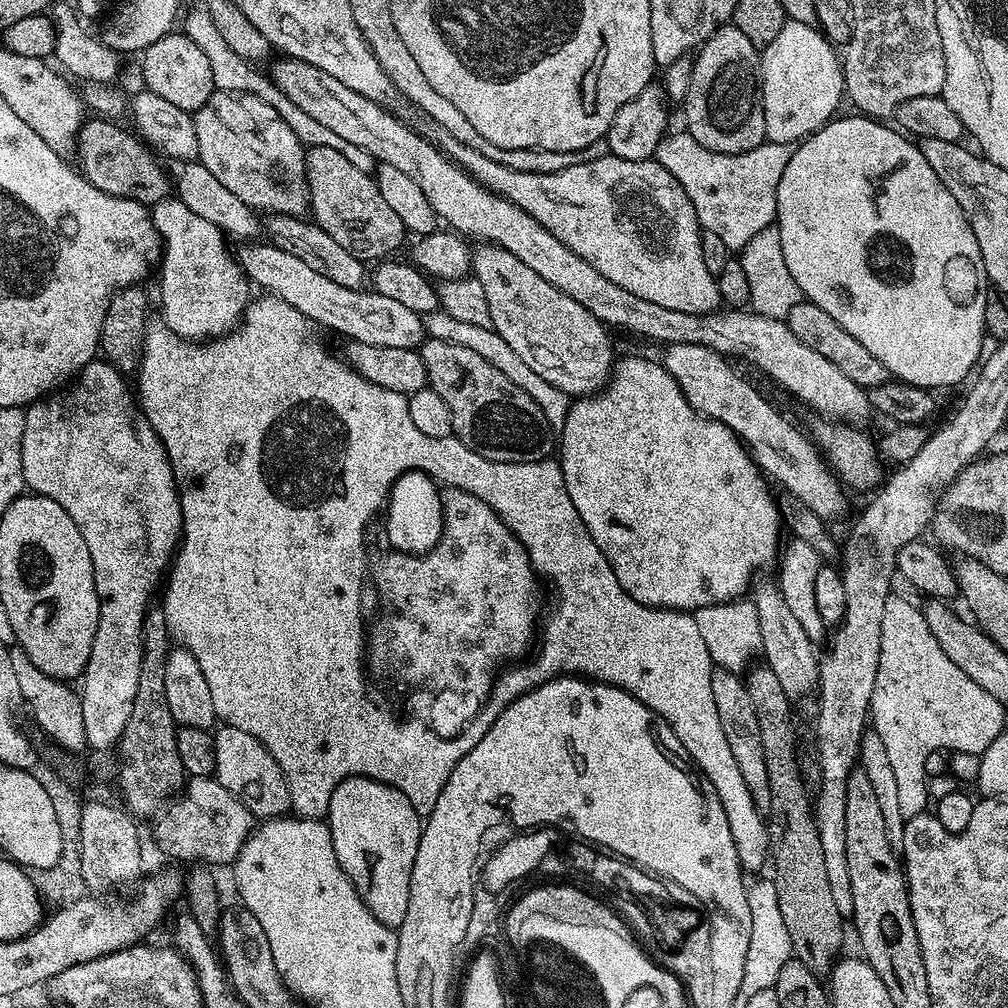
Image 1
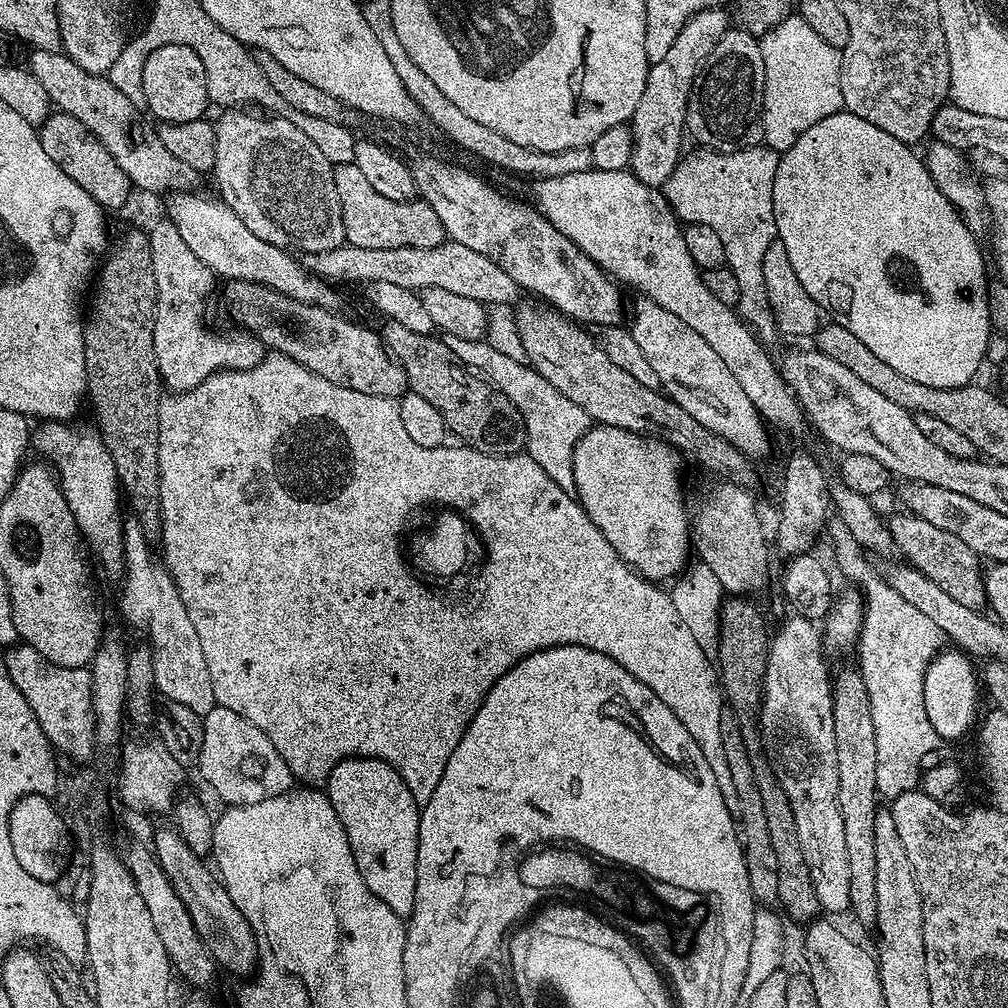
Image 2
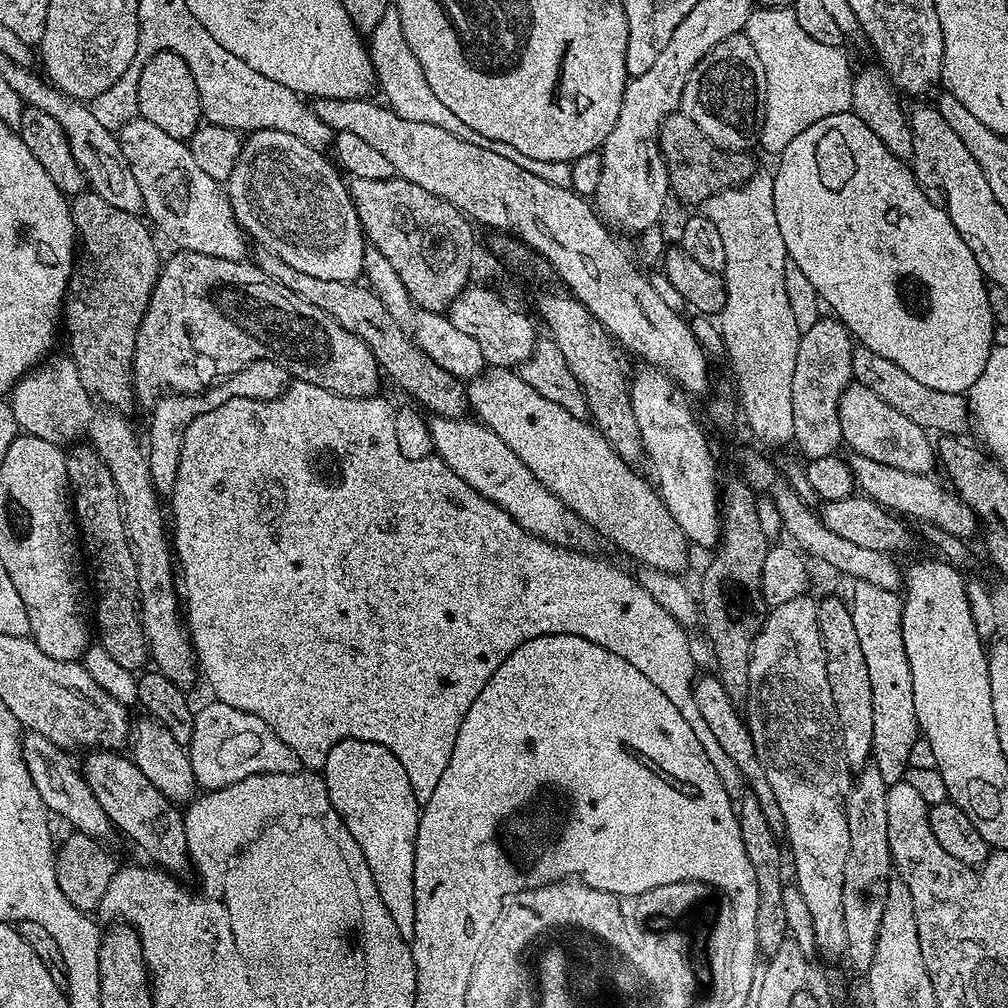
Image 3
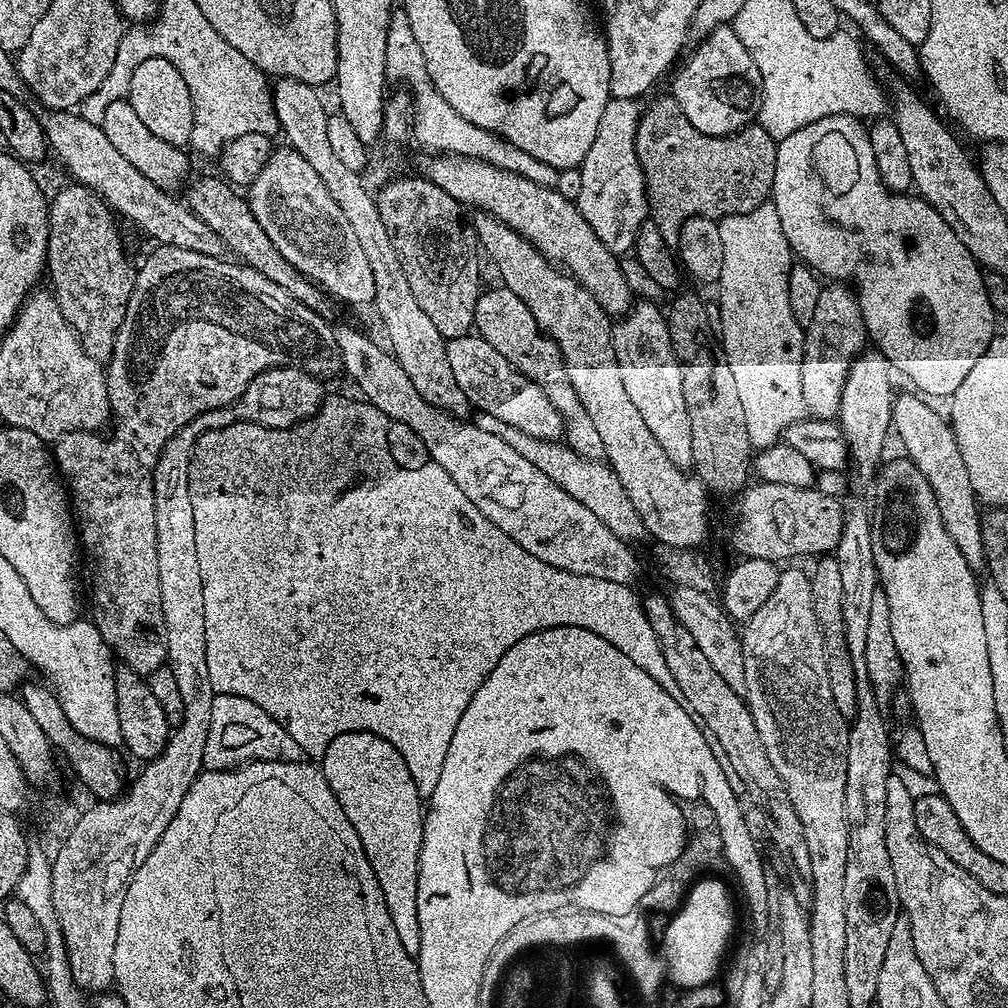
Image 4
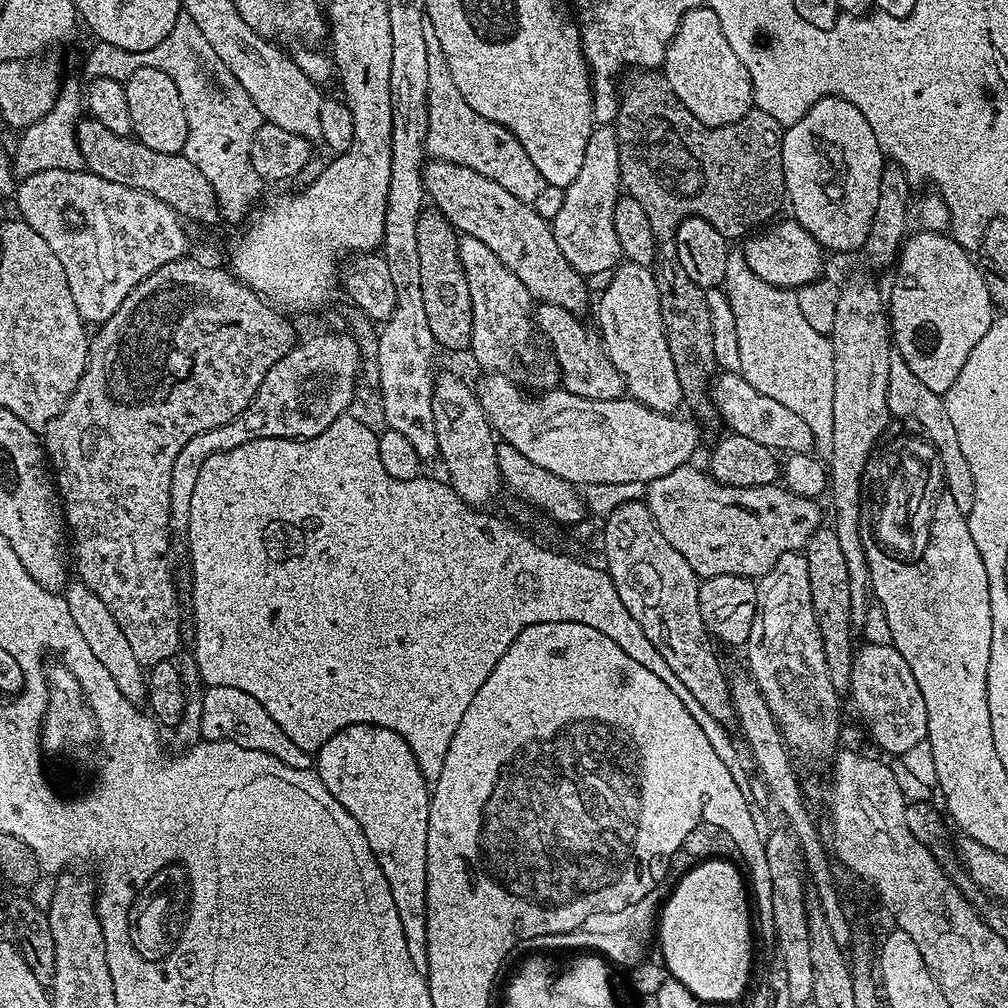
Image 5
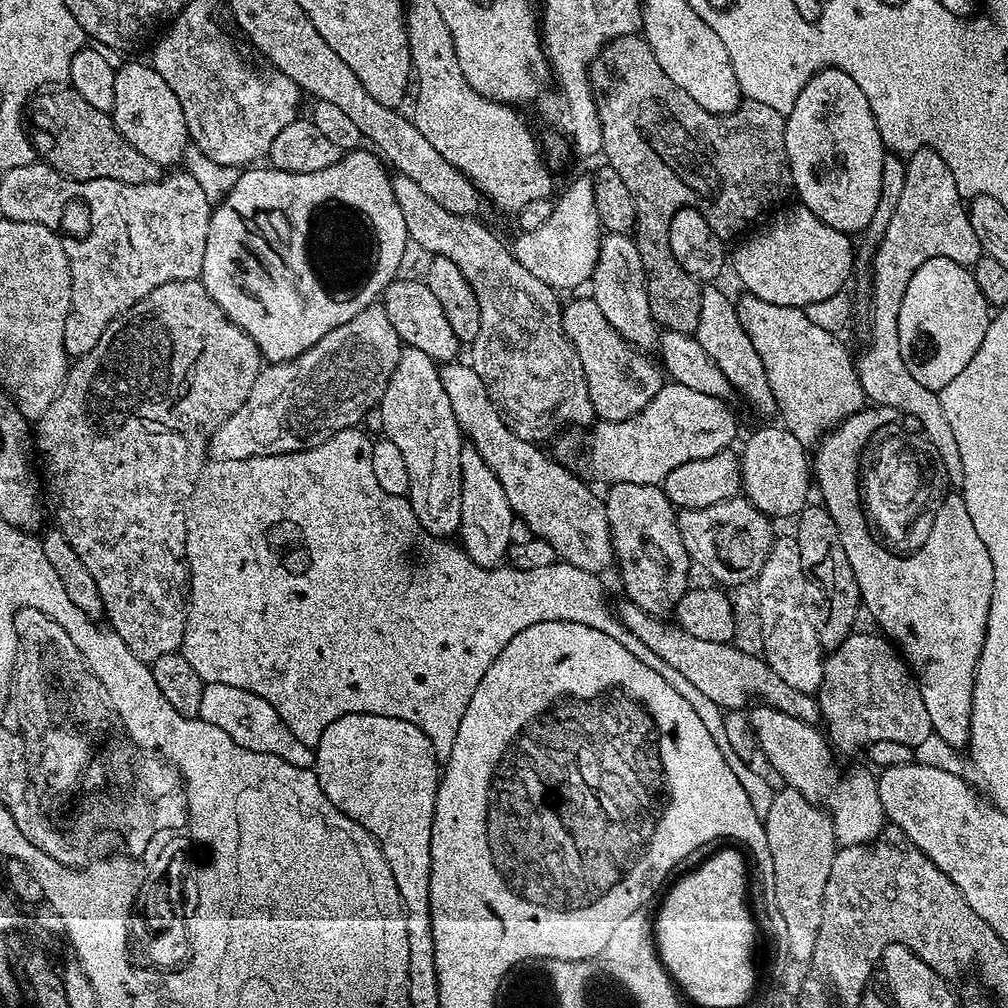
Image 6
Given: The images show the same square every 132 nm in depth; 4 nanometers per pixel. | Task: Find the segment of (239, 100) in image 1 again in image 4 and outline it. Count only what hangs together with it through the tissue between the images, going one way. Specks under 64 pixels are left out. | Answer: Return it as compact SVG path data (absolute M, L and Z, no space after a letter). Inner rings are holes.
M291 146L277 147L270 154L266 166L247 189L246 199L254 218L258 218L258 226L266 230L270 242L301 273L309 280L320 285L329 297L338 296L350 304L372 304L374 298L374 274L370 271L370 262L366 254L362 254L362 245L354 234L350 222L342 215L338 202L330 190L326 190L326 182L318 178L317 172L310 167L310 162L298 153Z

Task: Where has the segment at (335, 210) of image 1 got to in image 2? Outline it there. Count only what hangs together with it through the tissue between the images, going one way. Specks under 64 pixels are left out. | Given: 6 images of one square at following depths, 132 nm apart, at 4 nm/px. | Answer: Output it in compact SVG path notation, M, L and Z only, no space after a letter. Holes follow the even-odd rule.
M356 164L335 165L334 190L338 192L338 202L342 206L344 239L349 244L366 246L366 250L394 250L398 246L433 248L445 243L444 226L426 201L417 198L394 202L378 194Z

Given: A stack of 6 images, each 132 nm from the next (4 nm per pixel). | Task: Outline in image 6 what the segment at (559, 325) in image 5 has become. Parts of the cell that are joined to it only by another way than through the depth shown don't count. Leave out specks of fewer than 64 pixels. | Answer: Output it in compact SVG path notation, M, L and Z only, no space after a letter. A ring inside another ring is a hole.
M590 298L572 300L569 304L567 301L562 308L562 326L582 362L592 411L600 420L625 420L638 414L666 382L661 365L653 357L653 361L648 357L651 355L626 342L626 338L606 322L602 310L598 310L598 302Z

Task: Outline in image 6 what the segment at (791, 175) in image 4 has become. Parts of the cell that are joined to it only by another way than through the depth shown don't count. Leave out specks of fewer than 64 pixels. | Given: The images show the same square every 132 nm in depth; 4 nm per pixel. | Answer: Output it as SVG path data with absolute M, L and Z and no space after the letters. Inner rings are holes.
M823 68L815 72L786 114L784 125L792 187L795 195L800 195L797 196L799 203L818 214L826 226L834 226L834 230L849 234L863 232L870 218L874 218L878 194L882 194L882 162L886 149L878 134L878 122L874 122L874 110L870 110L870 102L866 102L866 94L862 94L858 82L840 68ZM945 256L930 258L914 270L914 278L910 278L910 286L906 286L906 294L902 294L902 306L898 314L898 346L902 346L902 362L906 362L906 370L926 390L939 394L957 374L966 370L970 358L978 354L978 346L982 346L982 338L986 338L986 330L990 319L990 305L982 298L982 290L978 290L978 282L965 265L954 262Z

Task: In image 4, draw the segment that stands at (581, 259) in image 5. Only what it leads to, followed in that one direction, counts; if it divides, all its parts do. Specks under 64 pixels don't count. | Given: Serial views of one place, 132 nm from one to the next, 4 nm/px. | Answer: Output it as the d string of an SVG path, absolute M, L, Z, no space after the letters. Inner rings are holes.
M612 96L609 99L606 110L602 110L602 122L598 122L598 134L594 134L594 142L579 166L582 190L575 206L582 218L590 222L590 230L602 238L602 244L617 254L633 251L638 230L649 219L648 193L636 153L636 131L642 111L640 103L636 98Z

